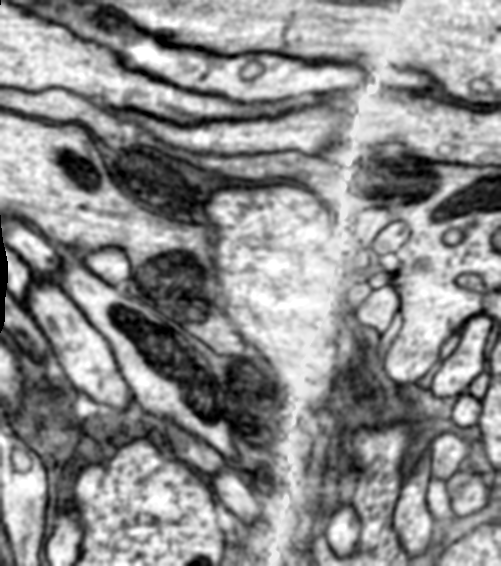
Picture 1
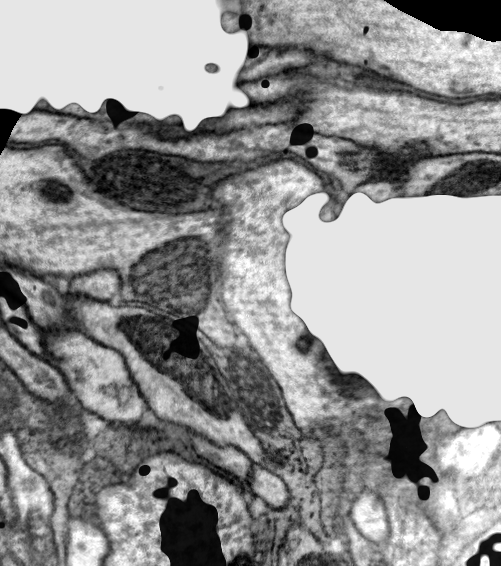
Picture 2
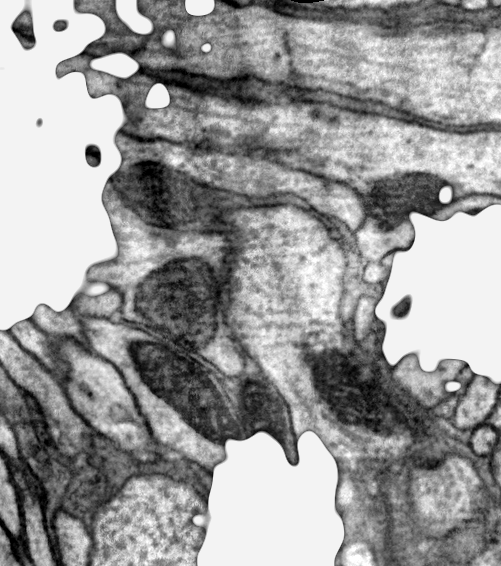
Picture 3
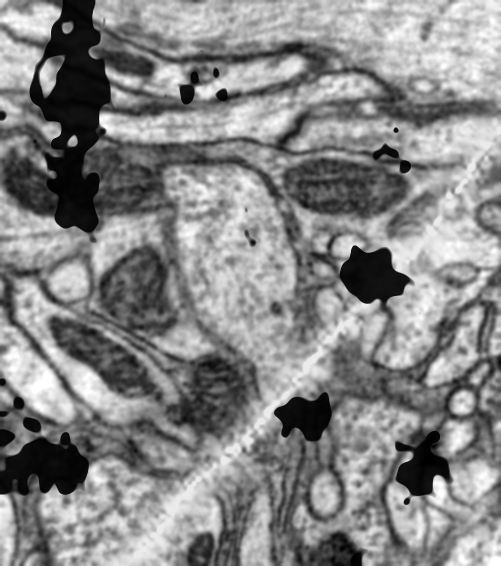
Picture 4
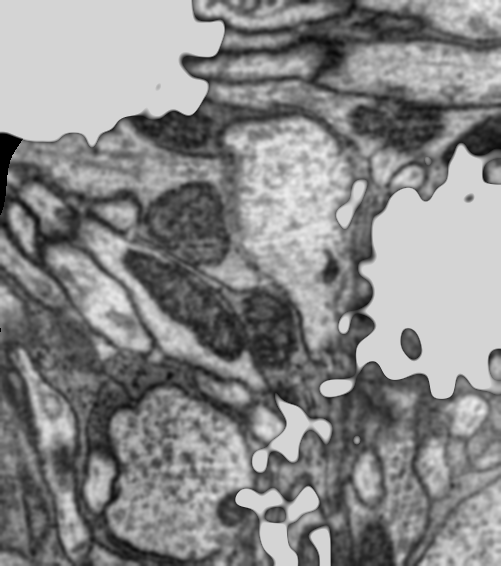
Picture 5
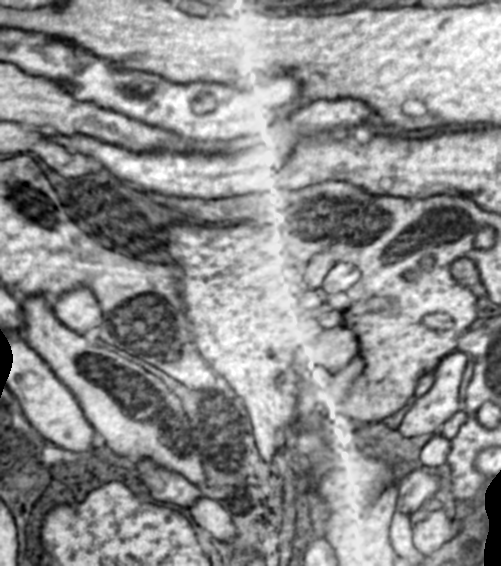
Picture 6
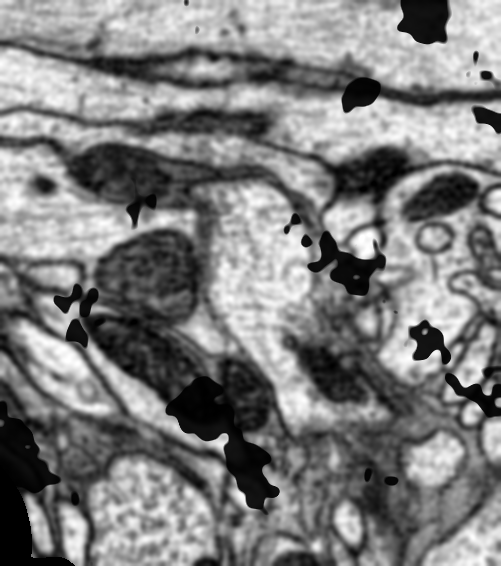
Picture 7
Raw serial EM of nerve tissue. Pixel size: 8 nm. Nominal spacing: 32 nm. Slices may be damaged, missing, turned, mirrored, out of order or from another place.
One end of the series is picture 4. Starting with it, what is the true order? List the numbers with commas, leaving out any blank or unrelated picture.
4, 6, 1, 5, 2, 7, 3

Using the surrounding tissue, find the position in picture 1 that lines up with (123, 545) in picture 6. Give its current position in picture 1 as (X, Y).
(143, 502)

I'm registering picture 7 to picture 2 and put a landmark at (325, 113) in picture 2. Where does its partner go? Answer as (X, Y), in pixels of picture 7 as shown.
(299, 126)

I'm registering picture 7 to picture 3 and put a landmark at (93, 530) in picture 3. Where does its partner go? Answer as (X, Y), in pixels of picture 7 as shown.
(88, 512)

